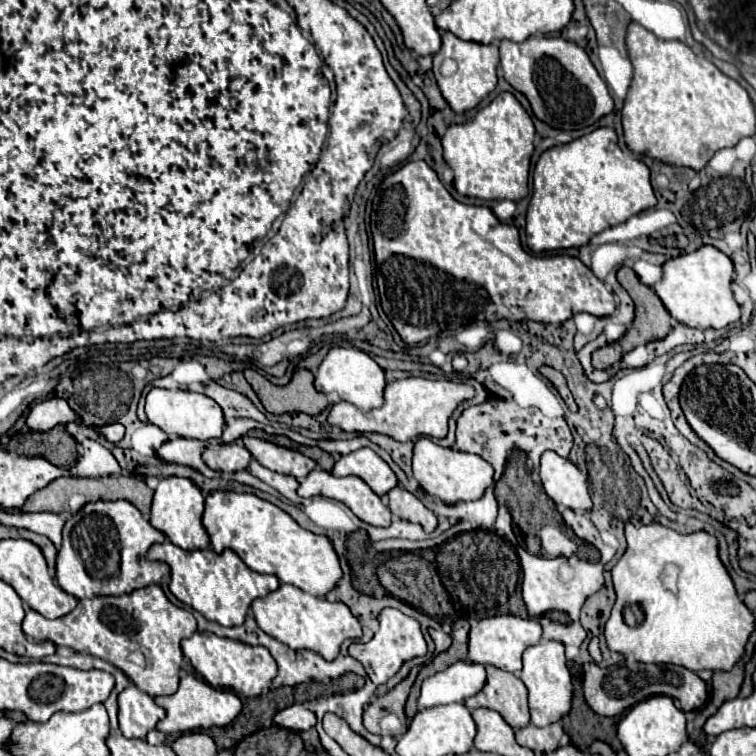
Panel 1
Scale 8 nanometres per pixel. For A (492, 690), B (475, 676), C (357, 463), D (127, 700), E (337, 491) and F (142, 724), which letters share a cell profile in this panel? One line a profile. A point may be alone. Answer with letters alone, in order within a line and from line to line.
A
B
C
D F
E

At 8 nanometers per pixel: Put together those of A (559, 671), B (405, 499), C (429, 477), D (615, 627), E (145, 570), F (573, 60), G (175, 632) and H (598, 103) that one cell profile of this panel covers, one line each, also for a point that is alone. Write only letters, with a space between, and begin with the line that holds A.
A
B
C
D
E
F H
G

